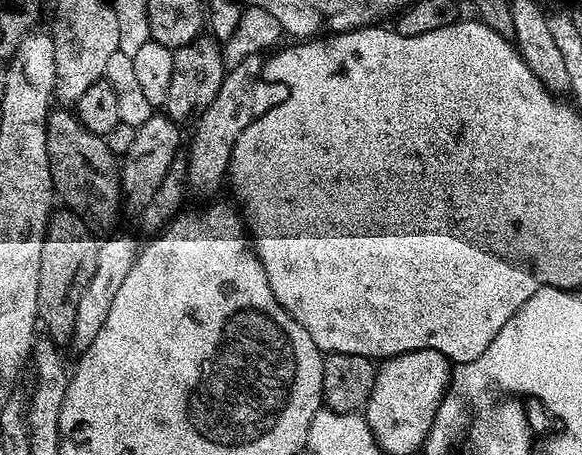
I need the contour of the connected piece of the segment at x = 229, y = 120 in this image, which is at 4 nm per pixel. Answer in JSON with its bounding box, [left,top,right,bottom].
[186,55,262,194]

